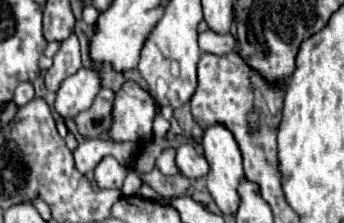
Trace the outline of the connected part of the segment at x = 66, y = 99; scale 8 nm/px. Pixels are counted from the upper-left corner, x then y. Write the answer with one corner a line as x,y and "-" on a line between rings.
81,67
75,75
67,77
55,97
53,109
63,117
63,119
73,119
81,111
87,111
101,89
99,77
93,69

